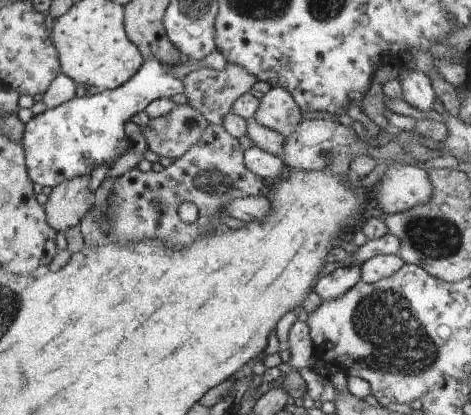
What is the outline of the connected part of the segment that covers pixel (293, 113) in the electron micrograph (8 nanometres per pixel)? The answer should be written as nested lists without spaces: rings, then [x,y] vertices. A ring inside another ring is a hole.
[[[282,87],[271,89],[259,100],[255,115],[258,124],[289,137],[303,121],[302,111],[292,95]]]

